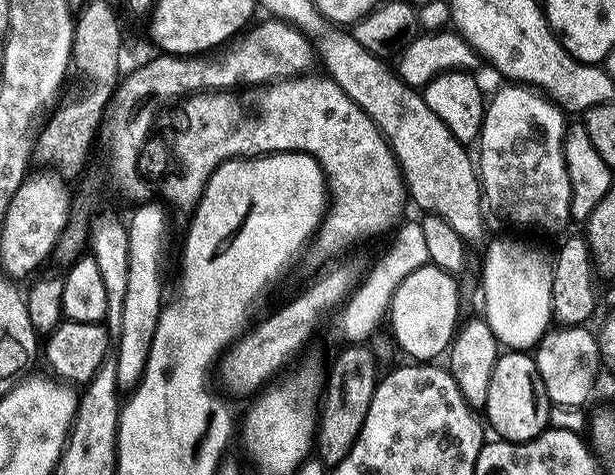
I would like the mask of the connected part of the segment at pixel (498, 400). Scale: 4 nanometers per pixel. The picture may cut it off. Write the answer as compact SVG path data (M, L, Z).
M508 351L500 355L496 369L493 370L492 385L489 386L485 409L485 420L490 431L492 428L499 435L496 437L500 441L508 444L524 444L535 440L542 432L548 431L552 423L551 412L553 413L553 405L545 390L545 382L541 382L541 374L537 370L534 355L526 351Z

